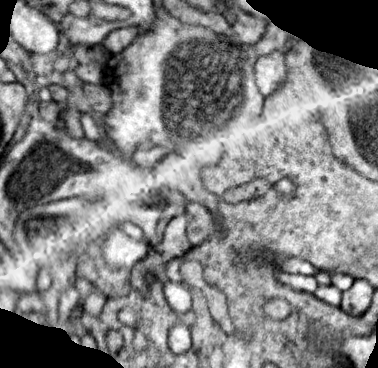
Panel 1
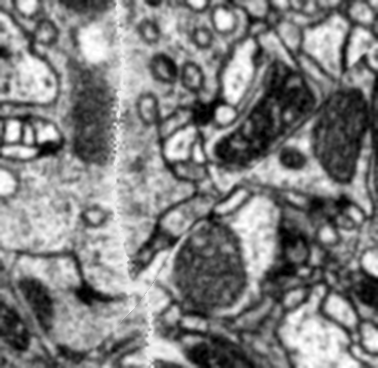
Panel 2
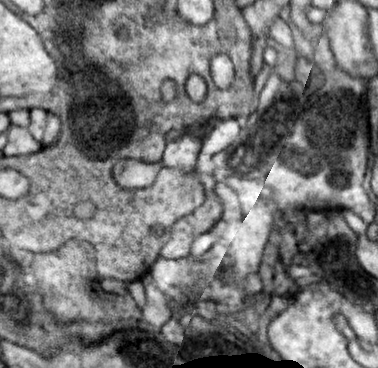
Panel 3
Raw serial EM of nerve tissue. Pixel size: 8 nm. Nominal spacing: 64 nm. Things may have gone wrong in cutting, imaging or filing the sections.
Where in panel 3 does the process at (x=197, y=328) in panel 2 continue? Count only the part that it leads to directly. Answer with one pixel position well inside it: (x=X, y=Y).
(x=208, y=310)

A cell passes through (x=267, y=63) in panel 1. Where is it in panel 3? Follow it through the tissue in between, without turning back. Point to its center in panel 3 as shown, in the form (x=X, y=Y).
(x=159, y=311)

